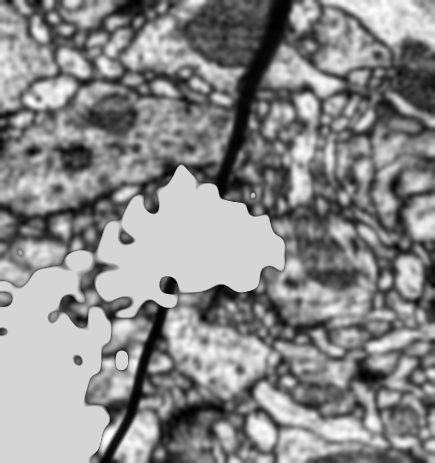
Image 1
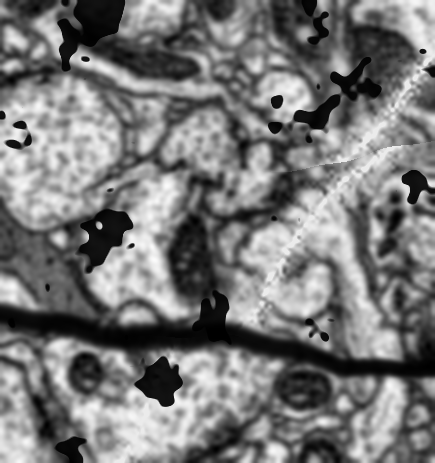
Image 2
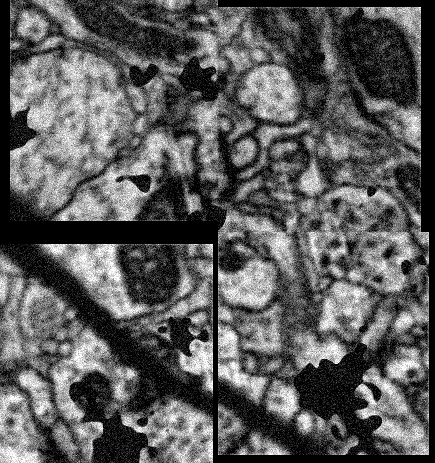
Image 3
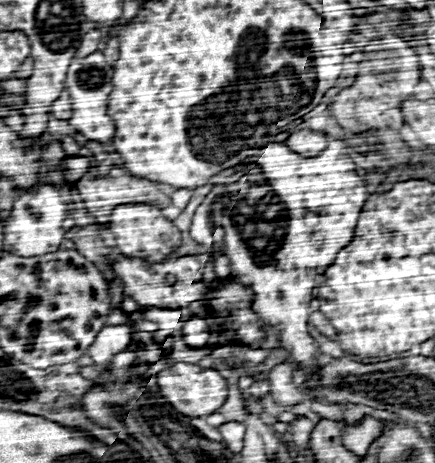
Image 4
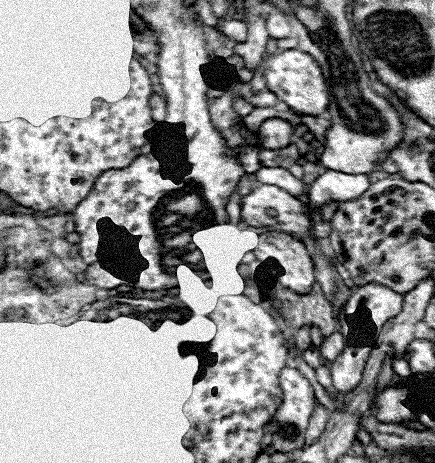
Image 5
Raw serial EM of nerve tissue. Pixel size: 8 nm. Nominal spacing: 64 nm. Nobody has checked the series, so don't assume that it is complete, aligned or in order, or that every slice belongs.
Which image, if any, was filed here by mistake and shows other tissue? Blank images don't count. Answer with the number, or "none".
1

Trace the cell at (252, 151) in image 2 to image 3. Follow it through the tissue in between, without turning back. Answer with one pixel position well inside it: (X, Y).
(244, 152)

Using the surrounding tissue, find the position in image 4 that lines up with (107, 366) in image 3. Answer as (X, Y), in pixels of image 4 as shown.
(294, 67)

